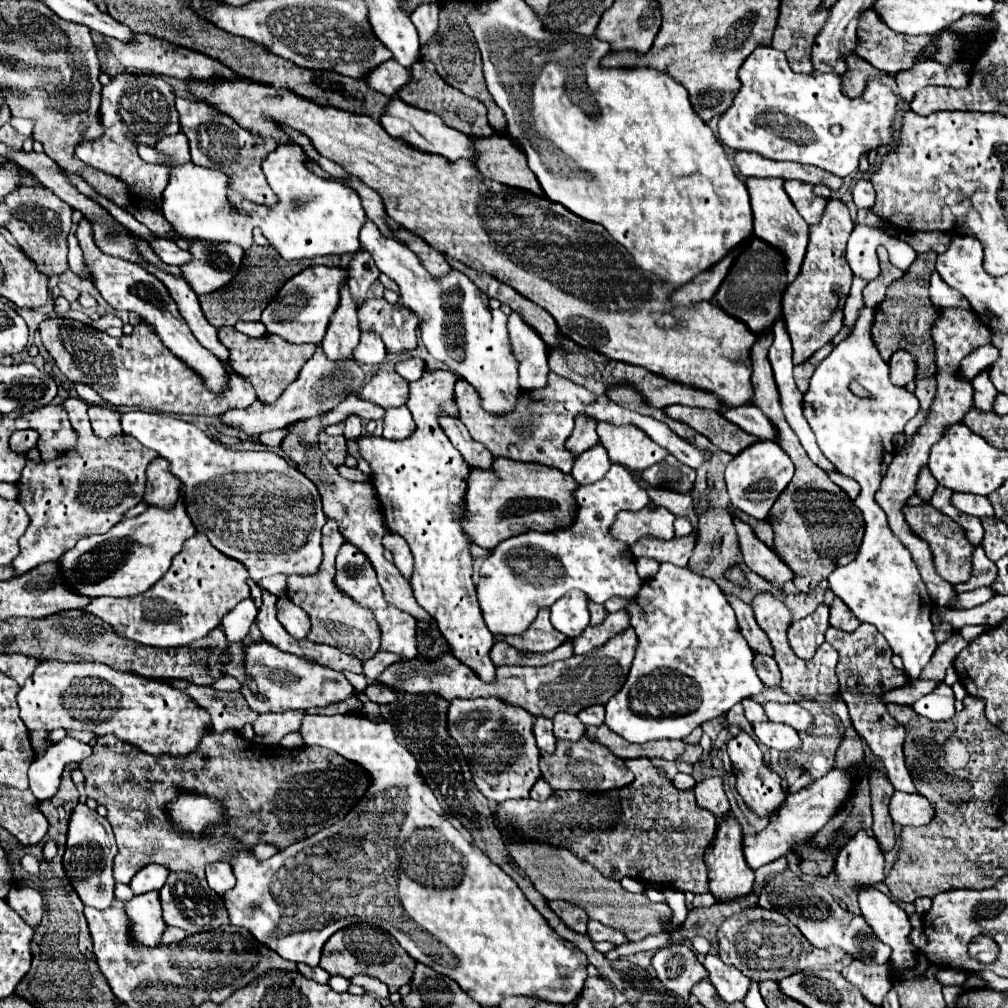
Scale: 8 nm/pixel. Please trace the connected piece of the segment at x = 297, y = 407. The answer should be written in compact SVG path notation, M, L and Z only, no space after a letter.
M317 345L313 357L303 365L299 379L295 383L291 383L283 395L279 395L279 401L267 405L261 401L251 403L247 409L231 409L225 415L221 415L221 423L235 427L239 431L243 431L245 435L261 435L265 431L273 431L273 429L283 429L299 419L307 419L307 417L317 417L329 409L333 409L335 405L339 405L339 401L343 401L349 395L359 393L359 389L365 383L365 373L359 367L359 363L353 357L345 357L345 359L329 359L321 345Z

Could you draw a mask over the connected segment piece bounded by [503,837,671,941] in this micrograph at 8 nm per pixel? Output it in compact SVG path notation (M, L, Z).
M503 837L505 847L513 861L525 871L533 887L545 899L565 899L573 905L583 907L591 919L615 927L627 935L629 941L641 941L647 935L661 933L661 921L671 919L671 909L663 903L651 903L645 893L629 893L621 887L619 881L611 881L603 877L593 865L587 861L579 861L575 853L563 847L553 847L537 841L513 841L513 837Z

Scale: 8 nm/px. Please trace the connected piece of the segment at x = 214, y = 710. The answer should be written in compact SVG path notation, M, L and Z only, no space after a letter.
M163 679L163 681L183 689L183 693L187 693L199 707L209 709L213 723L211 727L217 733L225 733L229 729L239 731L245 723L253 723L257 717L257 713L247 707L239 691L225 693L225 691L215 691L211 687L191 685L191 681L175 681L175 679Z

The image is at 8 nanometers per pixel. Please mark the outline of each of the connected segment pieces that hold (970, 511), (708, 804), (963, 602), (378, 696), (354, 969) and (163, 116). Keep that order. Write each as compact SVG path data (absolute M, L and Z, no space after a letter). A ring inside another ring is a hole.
M953 493L951 495L951 505L967 515L975 515L975 517L985 517L985 515L993 515L993 507L987 501L987 497L981 495L971 495L971 493Z
M709 777L695 785L695 799L701 809L711 811L717 819L729 815L729 801L725 797L721 777Z
M979 587L979 589L967 591L967 593L959 593L959 597L955 599L955 605L949 605L949 607L951 609L971 609L971 607L977 607L977 605L989 601L993 595L995 595L995 591L991 587Z
M373 683L373 685L369 685L365 693L367 693L367 697L369 697L371 701L375 701L375 703L379 703L379 705L389 705L389 703L397 701L397 697L401 695L399 691L389 689L389 687L385 687L383 683Z
M355 923L339 929L327 943L323 945L323 955L319 967L323 967L329 975L341 975L351 979L353 975L369 975L383 981L391 993L397 993L401 985L409 983L415 969L415 959L411 959L405 949L395 941L395 937L371 923Z
M121 73L113 77L107 87L103 87L101 123L105 127L103 137L95 141L79 143L75 149L77 157L95 169L125 181L131 191L131 203L135 203L137 207L159 209L161 191L165 189L169 179L167 167L149 165L141 161L141 157L137 155L137 147L141 143L155 145L157 139L161 139L161 135L175 135L181 131L179 113L175 109L173 87L161 77L153 77L145 73L141 75Z

